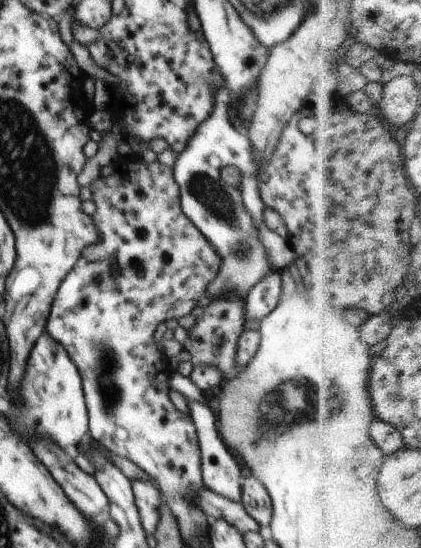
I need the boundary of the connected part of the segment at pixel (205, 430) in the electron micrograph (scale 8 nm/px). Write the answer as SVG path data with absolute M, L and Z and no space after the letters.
M188 401L190 409L190 418L193 425L196 427L198 435L198 444L200 447L200 464L202 469L202 480L205 486L211 491L218 493L226 498L231 498L233 501L242 501L242 485L241 471L237 461L233 459L233 455L223 443L220 433L217 433L217 424L211 409L208 406L199 402Z

